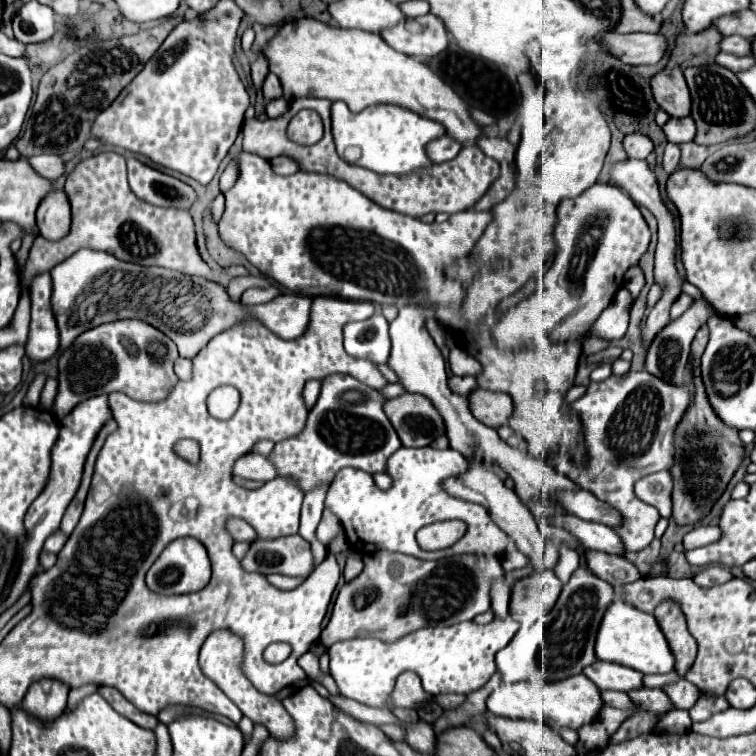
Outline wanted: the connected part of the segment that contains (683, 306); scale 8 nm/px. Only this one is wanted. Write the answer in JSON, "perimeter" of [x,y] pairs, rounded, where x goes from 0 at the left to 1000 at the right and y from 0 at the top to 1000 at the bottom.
{"perimeter":[[[902,388],[899,390],[899,396],[889,403],[886,409],[886,419],[888,422],[894,422],[899,419],[903,413],[907,411],[907,409],[911,407],[911,405],[917,401],[918,396],[915,396],[911,390],[907,390],[907,388]]]}

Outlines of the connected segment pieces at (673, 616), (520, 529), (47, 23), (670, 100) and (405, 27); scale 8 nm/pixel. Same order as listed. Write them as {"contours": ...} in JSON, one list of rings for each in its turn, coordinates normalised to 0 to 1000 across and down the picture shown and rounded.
{"contours":[[[[881,792],[868,803],[865,816],[868,816],[873,832],[878,835],[884,853],[894,869],[894,888],[905,896],[907,888],[915,882],[915,877],[921,872],[921,858],[923,858],[921,845],[910,837],[905,808],[899,806],[899,800],[894,795]]],[[[619,607],[619,612],[622,615],[619,615],[616,626],[595,631],[595,634],[590,634],[585,639],[587,649],[593,649],[598,657],[606,657],[606,660],[638,668],[646,676],[646,681],[651,684],[651,689],[683,718],[683,724],[704,739],[704,747],[709,753],[717,753],[717,734],[720,734],[722,716],[720,716],[720,710],[712,702],[712,694],[709,694],[709,687],[706,687],[704,676],[683,657],[680,647],[672,647],[664,639],[664,634],[651,623],[651,615],[646,610]]],[[[50,1],[34,4],[19,20],[19,46],[34,60],[63,54],[69,44],[74,44],[74,17]]],[[[881,89],[876,97],[865,99],[862,120],[868,136],[886,152],[886,155],[910,155],[915,131],[899,89]]],[[[571,17],[537,25],[524,36],[508,38],[503,46],[519,65],[558,78],[577,75],[593,65],[593,41],[585,33],[585,25]]]]}

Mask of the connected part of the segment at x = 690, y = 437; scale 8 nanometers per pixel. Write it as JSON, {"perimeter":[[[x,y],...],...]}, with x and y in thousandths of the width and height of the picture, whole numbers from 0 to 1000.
{"perimeter":[[[929,430],[926,438],[921,440],[921,448],[915,451],[915,478],[913,478],[913,491],[915,491],[915,507],[918,507],[918,522],[915,530],[899,554],[899,562],[894,562],[892,573],[892,591],[894,591],[894,610],[886,620],[886,628],[892,634],[892,649],[889,649],[889,687],[894,694],[913,694],[929,689],[939,676],[942,668],[952,660],[958,652],[960,642],[976,623],[976,618],[984,610],[987,594],[984,586],[976,575],[976,567],[968,567],[947,552],[929,499],[926,499],[926,472],[931,467],[931,459],[937,454],[937,433]]]}

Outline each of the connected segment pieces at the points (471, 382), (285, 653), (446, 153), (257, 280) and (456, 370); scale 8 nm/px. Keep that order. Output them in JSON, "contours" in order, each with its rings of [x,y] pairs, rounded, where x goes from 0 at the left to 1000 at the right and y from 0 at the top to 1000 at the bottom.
{"contours":[[[[595,499],[593,501],[593,509],[606,520],[606,522],[614,522],[619,525],[632,509],[630,509],[630,499]]],[[[378,851],[357,852],[349,861],[349,872],[352,876],[368,878],[374,876],[384,866],[385,856]]],[[[587,179],[587,181],[582,181],[566,192],[566,208],[577,216],[587,216],[587,213],[601,210],[608,202],[608,197],[611,197],[608,189],[603,189],[593,179]]],[[[328,364],[308,368],[299,384],[307,398],[317,399],[319,392],[325,382],[332,380],[354,381],[357,378],[360,378],[360,374],[356,369]]],[[[601,459],[595,462],[595,472],[593,472],[595,488],[601,496],[632,496],[635,493],[635,480],[630,480],[630,475],[624,470],[619,470],[616,464]]]]}

